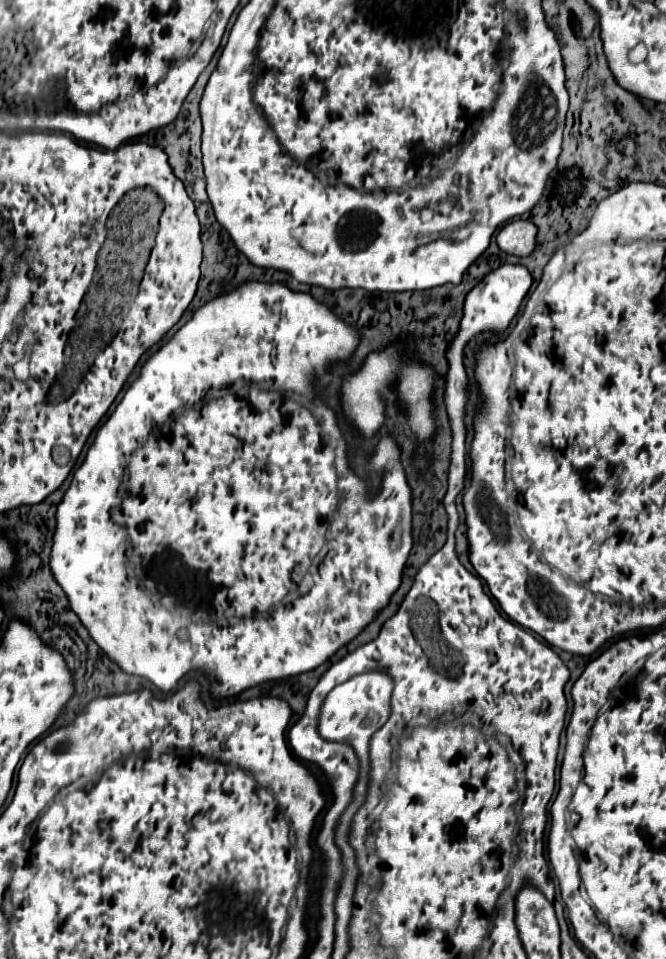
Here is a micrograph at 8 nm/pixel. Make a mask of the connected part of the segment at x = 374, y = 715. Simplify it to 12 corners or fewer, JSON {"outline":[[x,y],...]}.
{"outline":[[364,673],[334,687],[318,717],[346,741],[360,775],[346,809],[366,799],[368,743],[388,721],[392,679]]}

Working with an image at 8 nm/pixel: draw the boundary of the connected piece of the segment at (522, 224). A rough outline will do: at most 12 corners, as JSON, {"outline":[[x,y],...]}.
{"outline":[[514,219],[498,231],[504,253],[526,257],[536,247],[536,225]]}

